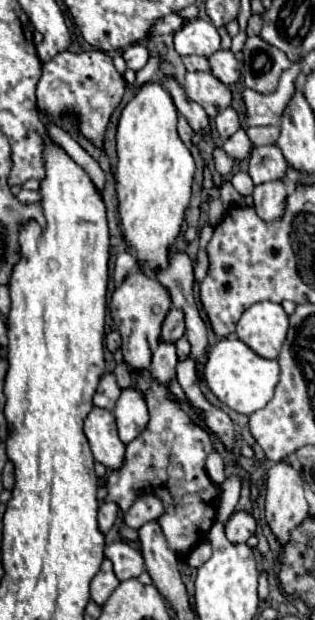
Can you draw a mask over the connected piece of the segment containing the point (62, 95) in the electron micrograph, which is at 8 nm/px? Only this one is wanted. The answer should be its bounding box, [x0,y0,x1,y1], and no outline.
[36,50,124,148]

